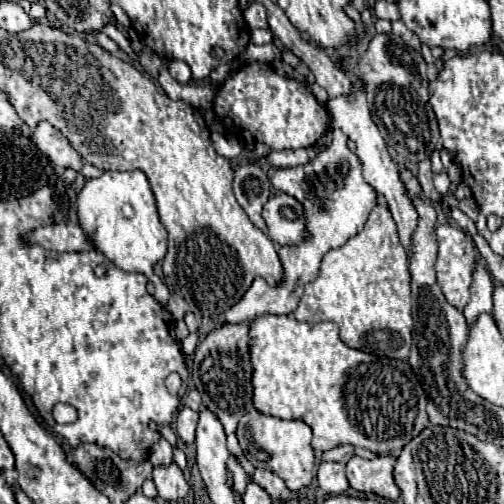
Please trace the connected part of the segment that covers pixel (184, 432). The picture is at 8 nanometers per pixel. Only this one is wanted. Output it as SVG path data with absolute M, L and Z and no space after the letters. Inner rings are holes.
M183 408L183 410L177 414L175 430L177 430L179 438L181 438L185 444L193 444L193 442L195 442L195 426L197 426L197 420L199 420L199 412L195 412L195 410L191 410L191 408Z

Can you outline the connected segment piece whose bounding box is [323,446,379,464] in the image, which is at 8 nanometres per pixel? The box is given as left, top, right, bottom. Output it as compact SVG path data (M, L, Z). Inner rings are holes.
M337 446L337 448L333 448L333 450L329 450L329 452L325 452L323 454L323 460L331 460L331 462L341 462L341 464L345 464L351 456L363 456L363 458L375 458L375 456L379 456L379 454L375 454L375 452L371 452L371 450L365 450L365 448L353 448L353 446Z

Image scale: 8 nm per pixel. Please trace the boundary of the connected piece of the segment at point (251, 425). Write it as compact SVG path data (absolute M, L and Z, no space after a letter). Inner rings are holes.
M253 408L241 418L237 438L243 452L247 452L249 462L253 462L253 466L257 468L267 468L275 472L279 478L283 478L289 490L299 492L313 484L315 458L311 448L311 428L303 420L281 420L265 416Z

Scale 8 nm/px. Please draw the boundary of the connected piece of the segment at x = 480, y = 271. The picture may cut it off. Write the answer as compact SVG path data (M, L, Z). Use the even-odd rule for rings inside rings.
M475 258L475 268L473 268L473 284L471 284L471 300L463 308L463 314L467 318L467 324L473 324L481 312L491 312L493 302L491 302L491 292L493 292L493 282L491 276L481 262L481 258Z

